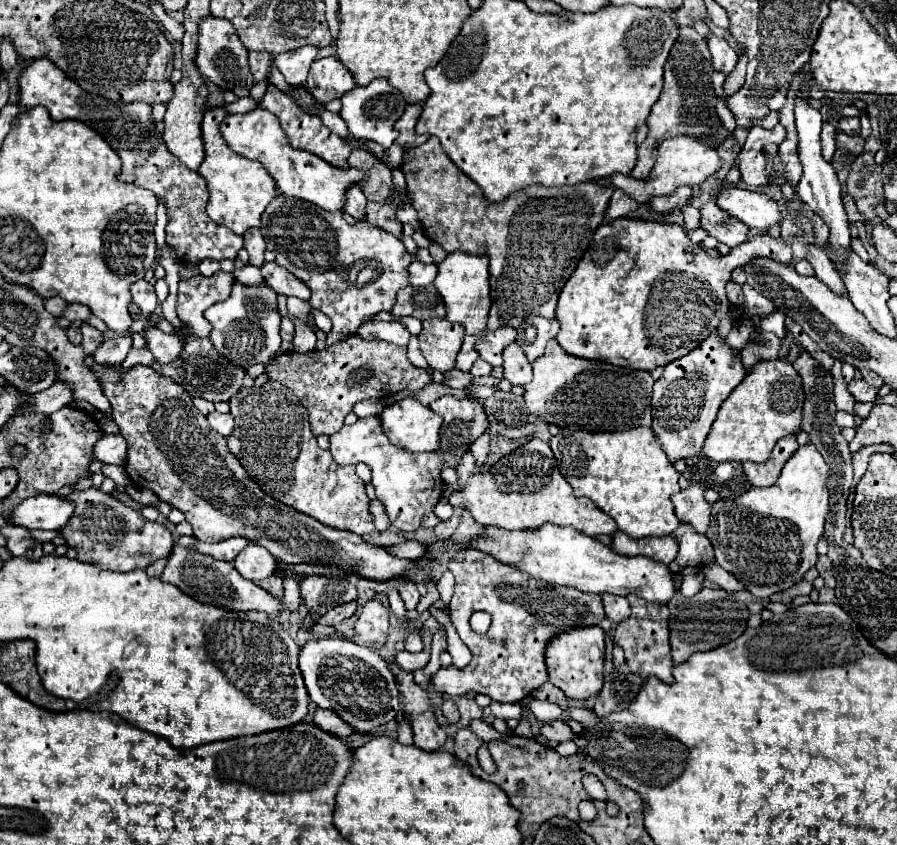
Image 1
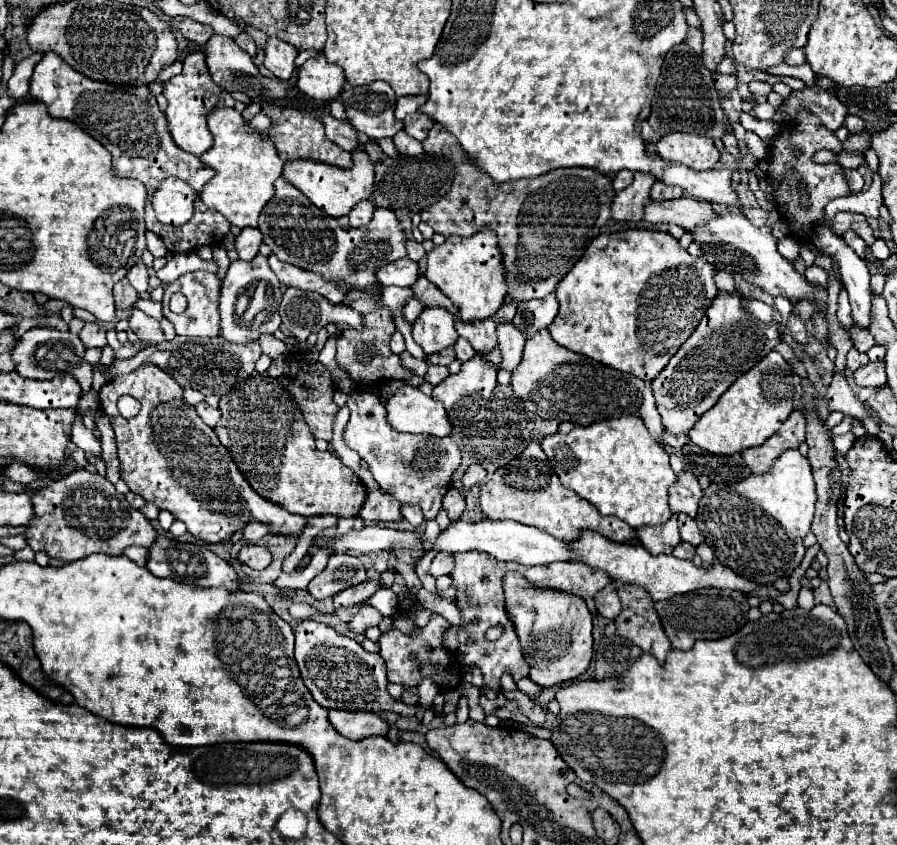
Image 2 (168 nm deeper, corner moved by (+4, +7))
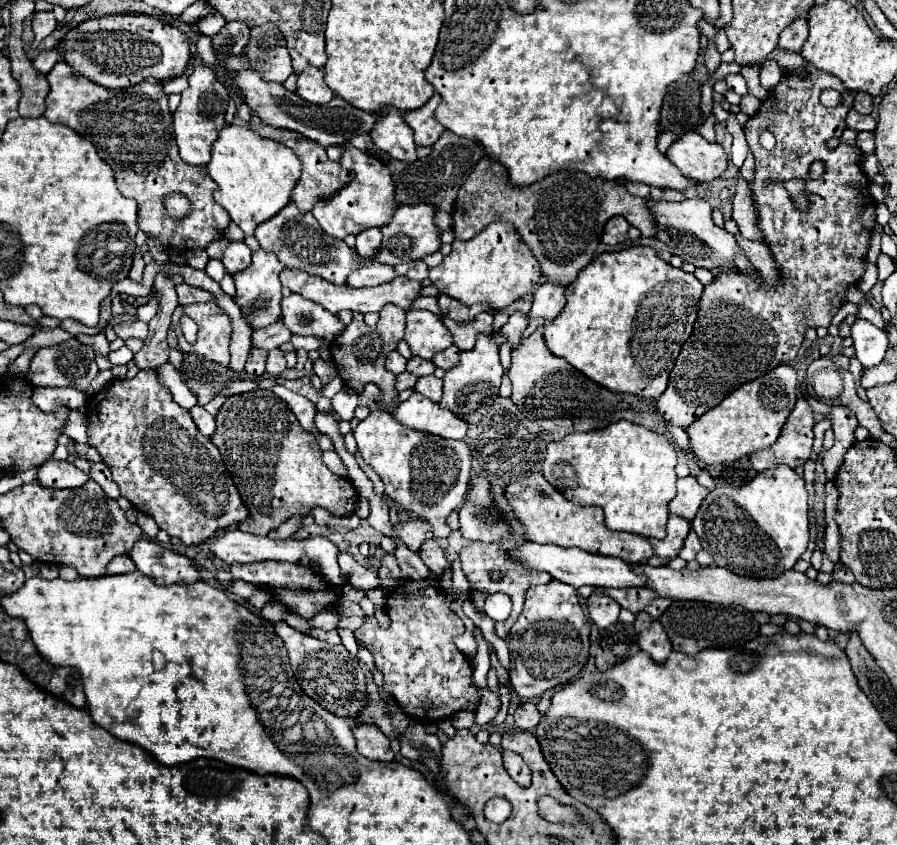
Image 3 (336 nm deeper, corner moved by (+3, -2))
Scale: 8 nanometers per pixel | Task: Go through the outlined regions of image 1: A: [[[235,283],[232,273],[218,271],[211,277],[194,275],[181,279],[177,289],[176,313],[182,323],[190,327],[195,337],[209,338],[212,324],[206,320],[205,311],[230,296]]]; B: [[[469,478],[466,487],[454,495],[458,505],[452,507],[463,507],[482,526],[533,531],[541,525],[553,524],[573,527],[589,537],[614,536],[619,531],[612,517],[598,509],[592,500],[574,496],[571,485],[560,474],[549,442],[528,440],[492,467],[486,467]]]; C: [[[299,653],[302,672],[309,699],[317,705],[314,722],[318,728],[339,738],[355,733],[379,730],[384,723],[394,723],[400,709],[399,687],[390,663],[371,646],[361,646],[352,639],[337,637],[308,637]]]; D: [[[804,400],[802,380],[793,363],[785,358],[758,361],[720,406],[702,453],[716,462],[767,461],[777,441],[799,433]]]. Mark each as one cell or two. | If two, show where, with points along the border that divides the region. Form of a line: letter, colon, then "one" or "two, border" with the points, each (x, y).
A: one
B: one
C: two, border (318, 708), (333, 710), (356, 732)
D: one

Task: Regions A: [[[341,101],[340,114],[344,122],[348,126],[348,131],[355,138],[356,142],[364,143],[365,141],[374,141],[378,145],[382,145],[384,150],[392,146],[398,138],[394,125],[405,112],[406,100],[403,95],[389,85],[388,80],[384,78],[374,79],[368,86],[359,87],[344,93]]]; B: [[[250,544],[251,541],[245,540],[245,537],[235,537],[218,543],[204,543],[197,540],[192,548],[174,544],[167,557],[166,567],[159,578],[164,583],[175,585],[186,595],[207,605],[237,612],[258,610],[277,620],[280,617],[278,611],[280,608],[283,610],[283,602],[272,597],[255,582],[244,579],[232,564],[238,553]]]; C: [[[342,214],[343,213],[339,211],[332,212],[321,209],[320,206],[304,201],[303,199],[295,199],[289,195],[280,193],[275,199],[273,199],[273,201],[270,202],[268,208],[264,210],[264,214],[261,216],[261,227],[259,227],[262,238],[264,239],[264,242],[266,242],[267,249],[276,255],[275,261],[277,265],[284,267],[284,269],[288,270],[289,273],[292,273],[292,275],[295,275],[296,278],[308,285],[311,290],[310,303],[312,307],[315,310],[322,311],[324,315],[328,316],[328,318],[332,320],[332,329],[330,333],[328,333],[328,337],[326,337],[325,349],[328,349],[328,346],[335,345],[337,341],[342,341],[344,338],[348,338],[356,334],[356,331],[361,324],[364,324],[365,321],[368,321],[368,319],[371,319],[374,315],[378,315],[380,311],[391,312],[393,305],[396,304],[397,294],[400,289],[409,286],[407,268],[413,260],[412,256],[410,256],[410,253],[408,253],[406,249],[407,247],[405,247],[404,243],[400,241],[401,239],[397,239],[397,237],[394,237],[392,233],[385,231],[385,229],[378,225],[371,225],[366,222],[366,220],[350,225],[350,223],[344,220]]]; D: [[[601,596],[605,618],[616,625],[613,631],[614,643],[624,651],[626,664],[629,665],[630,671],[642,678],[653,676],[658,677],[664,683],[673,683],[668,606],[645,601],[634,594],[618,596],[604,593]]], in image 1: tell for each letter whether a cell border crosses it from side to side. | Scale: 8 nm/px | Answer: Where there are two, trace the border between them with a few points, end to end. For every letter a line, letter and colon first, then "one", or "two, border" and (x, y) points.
A: one
B: two, border (192, 547), (199, 552), (231, 562)
C: one
D: two, border (627, 596), (630, 608), (629, 615), (615, 624)

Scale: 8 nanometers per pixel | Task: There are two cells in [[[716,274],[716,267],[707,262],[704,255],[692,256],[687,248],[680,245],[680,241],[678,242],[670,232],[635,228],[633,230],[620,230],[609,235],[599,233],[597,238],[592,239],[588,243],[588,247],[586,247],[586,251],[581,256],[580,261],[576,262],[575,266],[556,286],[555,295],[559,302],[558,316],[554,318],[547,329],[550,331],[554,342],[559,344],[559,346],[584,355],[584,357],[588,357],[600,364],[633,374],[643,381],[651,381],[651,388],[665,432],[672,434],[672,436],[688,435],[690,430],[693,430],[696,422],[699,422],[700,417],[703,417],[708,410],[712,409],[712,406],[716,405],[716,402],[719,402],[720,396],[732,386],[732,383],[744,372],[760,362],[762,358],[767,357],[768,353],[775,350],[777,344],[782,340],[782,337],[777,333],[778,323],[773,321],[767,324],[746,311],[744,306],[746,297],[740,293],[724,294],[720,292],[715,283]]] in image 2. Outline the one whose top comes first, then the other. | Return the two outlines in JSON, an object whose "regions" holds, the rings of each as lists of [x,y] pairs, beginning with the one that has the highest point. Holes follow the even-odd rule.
{"regions":[[[[635,228],[633,230],[620,230],[619,232],[614,232],[609,235],[599,233],[597,238],[592,239],[592,241],[588,243],[588,247],[586,247],[586,251],[581,256],[580,261],[576,262],[575,266],[571,268],[570,272],[568,272],[556,286],[555,295],[559,302],[558,316],[554,318],[552,324],[550,324],[547,329],[550,331],[554,342],[559,344],[559,346],[584,355],[584,357],[588,357],[600,364],[605,364],[622,372],[633,374],[643,381],[651,381],[661,374],[661,371],[666,367],[670,358],[678,352],[680,346],[694,333],[694,330],[696,330],[700,320],[702,320],[702,317],[704,317],[704,314],[706,314],[706,311],[710,308],[714,298],[717,297],[719,290],[715,283],[716,274],[716,267],[712,266],[710,262],[707,262],[704,255],[692,256],[687,248],[680,245],[680,241],[678,242],[670,232],[660,232],[660,230],[651,229],[640,230]]],[[[719,291],[694,333],[670,358],[661,374],[651,380],[658,413],[668,434],[688,435],[732,383],[767,357],[782,340],[777,333],[779,324],[775,321],[767,324],[750,315],[744,306],[745,299],[740,293]]]]}

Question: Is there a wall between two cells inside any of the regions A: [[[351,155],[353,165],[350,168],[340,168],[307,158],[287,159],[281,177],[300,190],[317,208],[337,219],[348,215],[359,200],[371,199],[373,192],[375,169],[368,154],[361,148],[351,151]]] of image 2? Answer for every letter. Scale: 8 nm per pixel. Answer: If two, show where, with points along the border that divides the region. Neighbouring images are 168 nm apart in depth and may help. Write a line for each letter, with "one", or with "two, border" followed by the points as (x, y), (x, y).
A: one

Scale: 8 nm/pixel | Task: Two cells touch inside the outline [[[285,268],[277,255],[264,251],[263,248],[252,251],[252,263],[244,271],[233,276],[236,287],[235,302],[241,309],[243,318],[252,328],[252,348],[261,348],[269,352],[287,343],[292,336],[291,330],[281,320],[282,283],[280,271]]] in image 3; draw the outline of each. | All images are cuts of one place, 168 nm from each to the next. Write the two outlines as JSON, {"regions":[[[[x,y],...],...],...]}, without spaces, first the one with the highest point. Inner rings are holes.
{"regions":[[[[263,248],[252,251],[252,263],[244,271],[237,272],[233,276],[236,287],[235,302],[241,309],[243,318],[252,330],[267,327],[281,319],[282,283],[280,282],[280,271],[285,268],[277,255],[264,251]]],[[[278,319],[267,327],[253,330],[251,339],[252,348],[261,348],[269,352],[287,343],[291,339],[291,336],[291,330],[285,326],[283,320]]]]}

